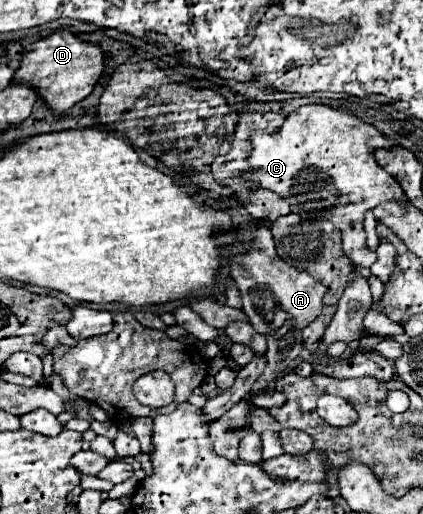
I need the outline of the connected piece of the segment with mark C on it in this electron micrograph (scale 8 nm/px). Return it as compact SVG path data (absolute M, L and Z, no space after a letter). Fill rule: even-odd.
M303 105L285 117L279 133L253 131L249 143L251 153L247 161L253 169L239 177L263 189L271 189L281 197L295 197L295 213L303 217L323 215L341 231L343 251L357 267L375 263L377 255L371 253L365 243L363 213L381 201L405 199L399 183L373 159L377 147L391 147L383 133L341 109Z

